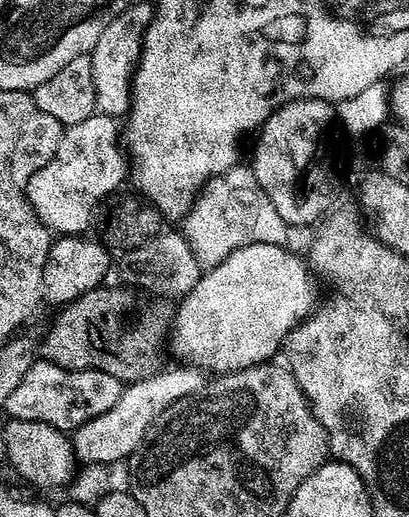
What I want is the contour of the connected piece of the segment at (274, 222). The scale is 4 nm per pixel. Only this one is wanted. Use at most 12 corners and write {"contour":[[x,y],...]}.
{"contour":[[252,167],[198,195],[183,235],[202,269],[243,244],[284,245],[287,225]]}

